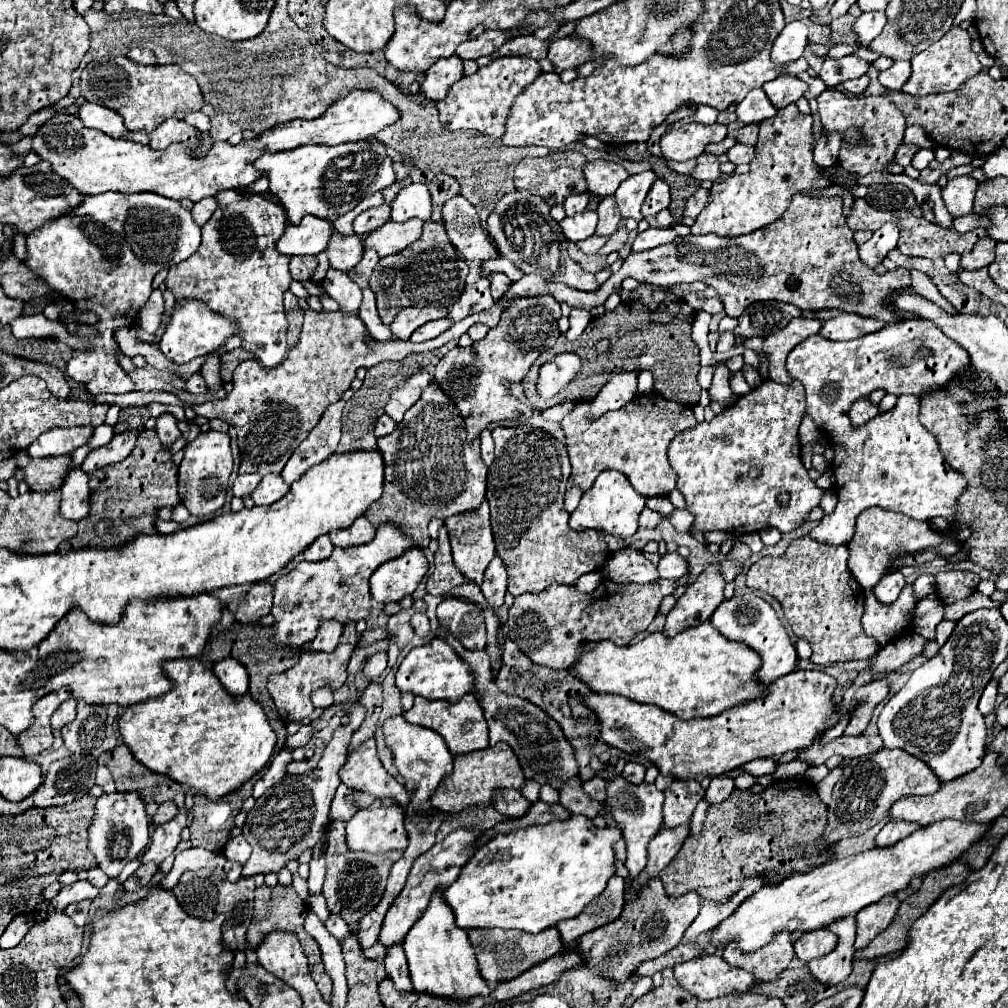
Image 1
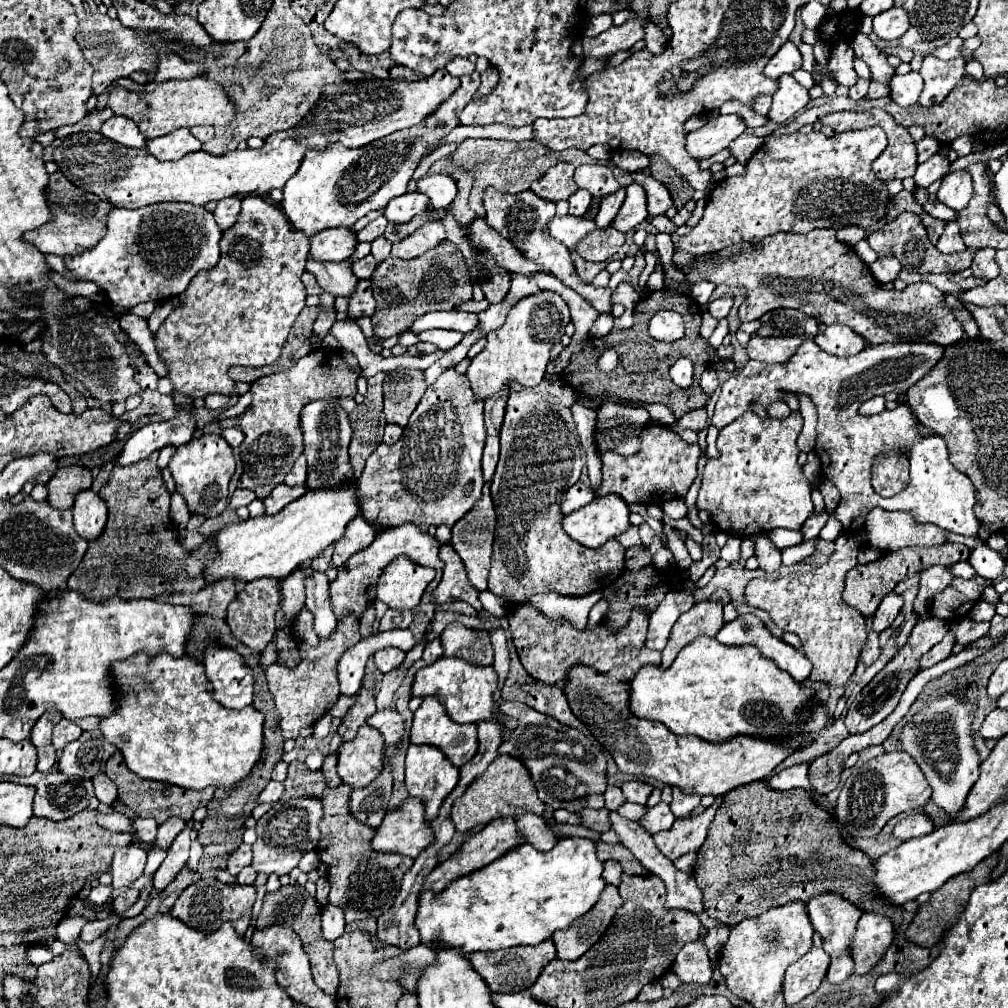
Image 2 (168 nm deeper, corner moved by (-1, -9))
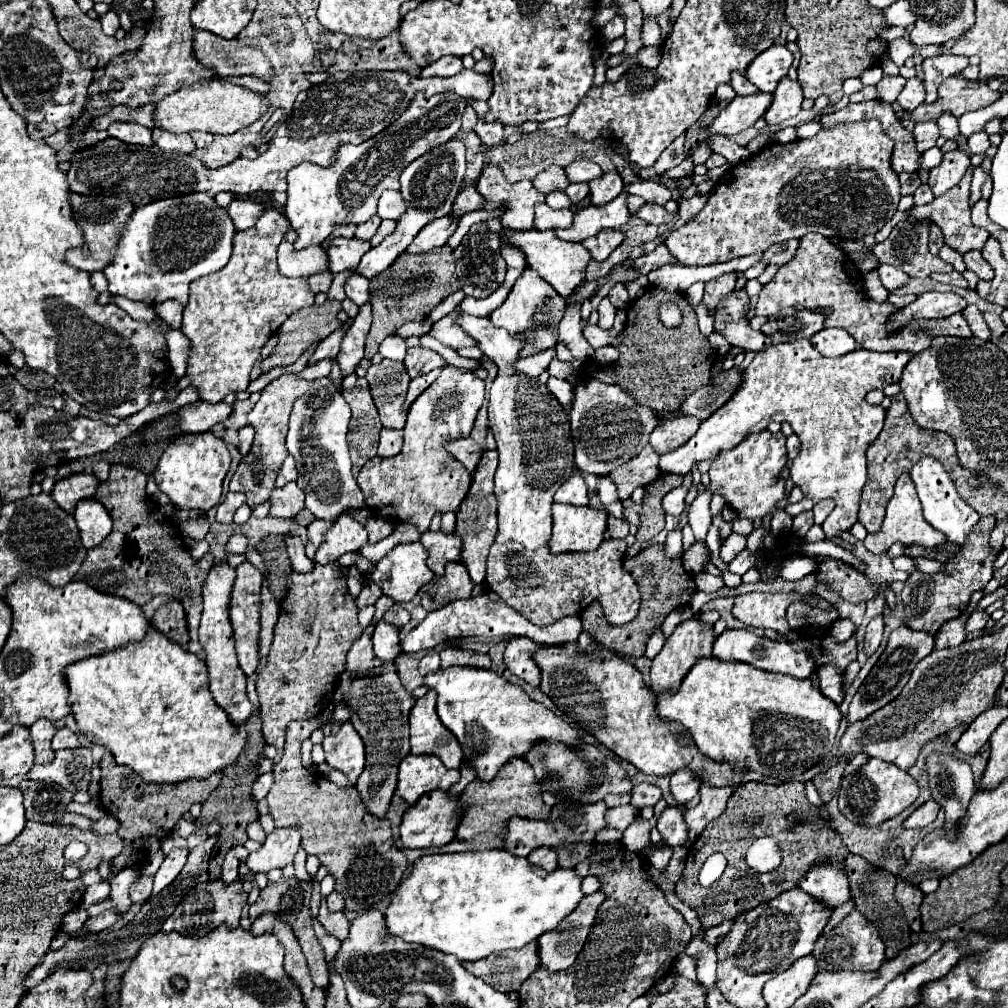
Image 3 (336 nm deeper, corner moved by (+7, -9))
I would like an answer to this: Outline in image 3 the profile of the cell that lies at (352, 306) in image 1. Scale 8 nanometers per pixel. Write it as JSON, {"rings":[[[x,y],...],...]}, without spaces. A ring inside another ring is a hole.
{"rings":[[[288,230],[288,234],[284,236],[278,248],[278,270],[284,276],[308,278],[320,272],[330,272],[328,258],[322,246],[308,246],[304,250],[294,250],[292,246],[294,240],[296,240],[296,232]]]}

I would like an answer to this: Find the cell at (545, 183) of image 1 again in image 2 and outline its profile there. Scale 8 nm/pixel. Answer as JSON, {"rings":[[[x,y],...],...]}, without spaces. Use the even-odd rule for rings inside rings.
{"rings":[[[560,162],[556,166],[552,166],[542,178],[532,182],[532,186],[530,186],[530,190],[534,194],[538,194],[540,198],[550,200],[550,202],[568,200],[576,188],[578,186],[574,182],[574,166],[568,162]]]}

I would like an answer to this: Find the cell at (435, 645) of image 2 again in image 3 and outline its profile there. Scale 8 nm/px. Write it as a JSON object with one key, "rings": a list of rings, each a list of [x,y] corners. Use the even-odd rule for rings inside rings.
{"rings":[[[428,650],[426,656],[420,660],[420,674],[426,676],[428,672],[434,672],[440,668],[440,656],[436,650]]]}

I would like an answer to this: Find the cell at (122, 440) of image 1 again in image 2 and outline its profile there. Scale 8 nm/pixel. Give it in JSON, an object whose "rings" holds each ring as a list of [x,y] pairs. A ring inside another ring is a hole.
{"rings":[[[178,390],[172,392],[172,396],[176,396],[176,406],[180,408],[178,416],[166,422],[142,426],[138,432],[134,432],[124,444],[122,454],[116,458],[120,466],[128,466],[138,460],[144,460],[152,452],[162,450],[164,446],[180,446],[192,440],[196,432],[196,418],[192,414],[194,398],[180,394]]]}

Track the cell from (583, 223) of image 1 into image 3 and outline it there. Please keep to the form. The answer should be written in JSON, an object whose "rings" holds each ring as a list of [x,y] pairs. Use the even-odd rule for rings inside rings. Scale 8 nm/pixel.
{"rings":[[[538,204],[534,228],[536,230],[560,230],[560,228],[572,226],[572,220],[574,220],[574,212],[570,208],[552,210],[546,204]]]}

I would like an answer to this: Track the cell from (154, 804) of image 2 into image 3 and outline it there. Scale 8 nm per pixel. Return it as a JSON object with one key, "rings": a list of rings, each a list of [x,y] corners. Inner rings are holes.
{"rings":[[[106,752],[106,756],[100,762],[100,770],[102,770],[102,778],[100,778],[100,802],[102,806],[118,818],[120,822],[120,838],[124,838],[124,850],[120,856],[114,858],[112,862],[112,872],[122,870],[124,866],[132,866],[132,864],[142,864],[146,860],[146,856],[142,854],[142,836],[168,836],[174,828],[174,824],[190,810],[192,804],[196,802],[206,802],[206,798],[216,790],[216,786],[220,784],[222,774],[212,774],[206,780],[186,780],[182,784],[146,784],[140,780],[140,776],[136,772],[132,772],[126,766],[118,766],[114,762],[114,756],[110,752]]]}

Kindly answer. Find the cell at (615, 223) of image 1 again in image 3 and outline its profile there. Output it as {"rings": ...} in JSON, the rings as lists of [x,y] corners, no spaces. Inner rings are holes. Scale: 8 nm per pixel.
{"rings":[[[604,172],[602,178],[590,182],[590,200],[594,206],[604,206],[612,202],[622,190],[624,190],[624,184],[618,172]]]}

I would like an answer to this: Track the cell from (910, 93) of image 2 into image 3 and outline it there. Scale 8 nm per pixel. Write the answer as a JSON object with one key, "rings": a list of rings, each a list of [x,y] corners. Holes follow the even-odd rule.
{"rings":[[[912,78],[906,82],[906,86],[902,88],[902,92],[898,94],[898,104],[904,108],[904,110],[914,110],[918,104],[922,104],[926,98],[926,90],[924,90],[924,84],[922,80],[918,78]]]}

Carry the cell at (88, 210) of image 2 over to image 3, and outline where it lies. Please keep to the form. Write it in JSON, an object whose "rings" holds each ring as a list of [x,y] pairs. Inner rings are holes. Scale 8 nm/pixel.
{"rings":[[[74,192],[70,194],[70,206],[72,206],[74,220],[84,234],[84,246],[68,250],[66,264],[74,266],[78,270],[86,270],[86,272],[102,270],[110,262],[114,246],[120,236],[120,230],[122,230],[124,222],[128,220],[128,216],[132,214],[134,206],[128,200],[118,200],[112,196],[80,196]]]}

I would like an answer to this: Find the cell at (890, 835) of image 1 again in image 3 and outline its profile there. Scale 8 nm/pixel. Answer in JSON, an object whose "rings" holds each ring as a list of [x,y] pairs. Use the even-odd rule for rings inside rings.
{"rings":[[[928,800],[926,804],[922,804],[918,810],[914,810],[906,820],[904,820],[904,828],[924,828],[930,822],[934,822],[936,814],[938,814],[940,806],[934,800]]]}

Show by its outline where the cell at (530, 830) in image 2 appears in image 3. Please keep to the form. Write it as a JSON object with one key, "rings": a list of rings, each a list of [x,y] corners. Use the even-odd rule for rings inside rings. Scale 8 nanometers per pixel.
{"rings":[[[538,846],[536,850],[532,850],[532,854],[528,854],[528,860],[544,870],[554,870],[556,868],[556,852],[548,846]]]}

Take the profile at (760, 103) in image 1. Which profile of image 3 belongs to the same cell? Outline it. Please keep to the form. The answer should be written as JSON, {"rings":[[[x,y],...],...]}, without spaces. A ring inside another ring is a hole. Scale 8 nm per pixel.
{"rings":[[[732,74],[732,84],[730,84],[738,96],[752,96],[752,94],[758,94],[760,90],[756,90],[756,86],[752,82],[748,82],[744,76],[740,74]]]}

